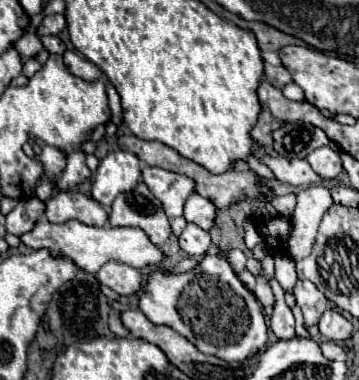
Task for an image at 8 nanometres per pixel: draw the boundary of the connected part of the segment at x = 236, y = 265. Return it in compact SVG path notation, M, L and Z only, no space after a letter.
M230 249L230 251L222 253L222 257L232 265L232 269L234 269L236 273L240 273L240 271L246 269L246 255L244 255L240 249Z

